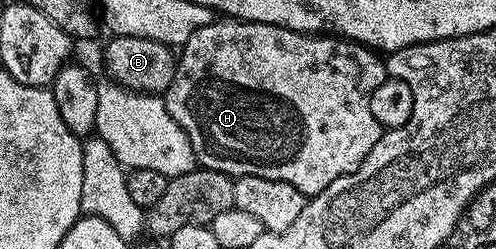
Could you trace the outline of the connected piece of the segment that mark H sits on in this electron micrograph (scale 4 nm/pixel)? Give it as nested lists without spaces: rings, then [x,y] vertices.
[[[215,19],[207,27],[199,27],[199,31],[195,31],[195,35],[191,35],[191,39],[187,39],[187,43],[180,46],[175,79],[171,79],[171,87],[163,94],[163,100],[167,111],[175,119],[175,123],[179,123],[179,127],[183,127],[200,168],[227,173],[234,179],[247,175],[259,175],[263,179],[291,183],[291,187],[304,193],[306,198],[311,198],[316,193],[321,193],[327,187],[331,187],[331,183],[335,183],[335,179],[348,173],[354,173],[363,163],[363,159],[367,159],[371,147],[375,147],[375,143],[382,135],[383,128],[371,113],[371,95],[386,78],[384,60],[369,46],[361,45],[357,41],[336,35],[300,33],[294,29],[258,21]]]

